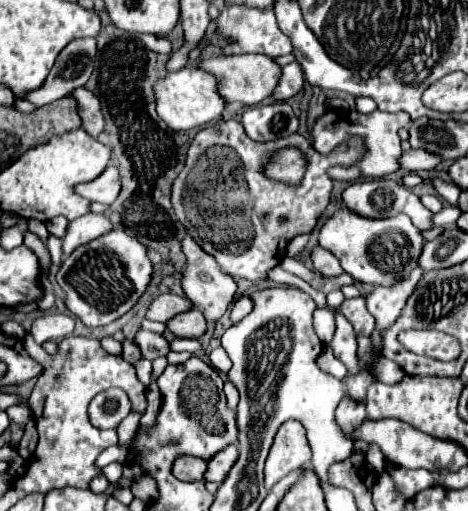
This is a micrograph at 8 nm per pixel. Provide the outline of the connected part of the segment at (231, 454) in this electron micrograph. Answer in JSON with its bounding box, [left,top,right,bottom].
[205,444,237,484]

